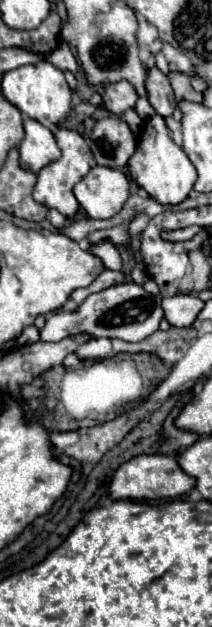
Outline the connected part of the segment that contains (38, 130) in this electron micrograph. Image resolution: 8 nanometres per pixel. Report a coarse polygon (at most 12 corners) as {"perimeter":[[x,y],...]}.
{"perimeter":[[24,116],[20,164],[40,172],[60,156],[54,134]]}

